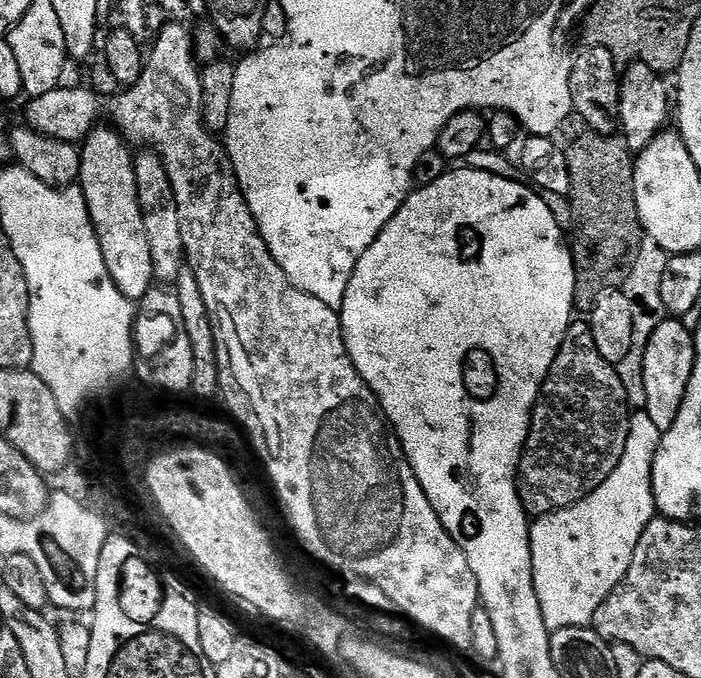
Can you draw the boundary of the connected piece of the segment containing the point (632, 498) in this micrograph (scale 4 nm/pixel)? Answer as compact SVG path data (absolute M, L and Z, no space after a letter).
M645 410L633 411L628 422L628 437L626 438L626 450L622 450L622 462L618 462L618 466L614 466L614 474L610 474L610 478L606 478L606 482L602 482L602 486L598 486L586 498L574 500L565 503L557 512L548 512L545 516L540 516L531 521L530 524L530 550L532 551L532 573L534 574L534 590L538 594L538 606L542 606L542 622L546 622L549 633L558 630L566 630L567 628L586 628L589 627L594 618L594 614L598 614L598 606L602 606L602 602L606 602L609 594L616 589L622 582L622 578L626 578L626 570L630 570L630 562L634 558L634 550L640 541L640 533L646 530L646 526L654 519L654 505L656 499L652 493L652 467L654 466L654 454L658 454L658 446L662 433L654 426L653 416L645 412Z

